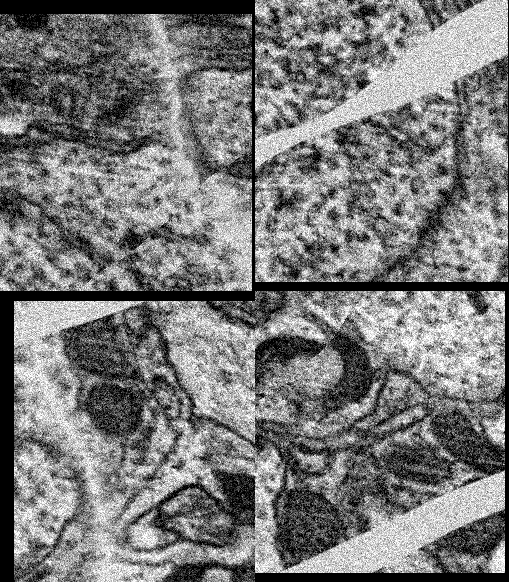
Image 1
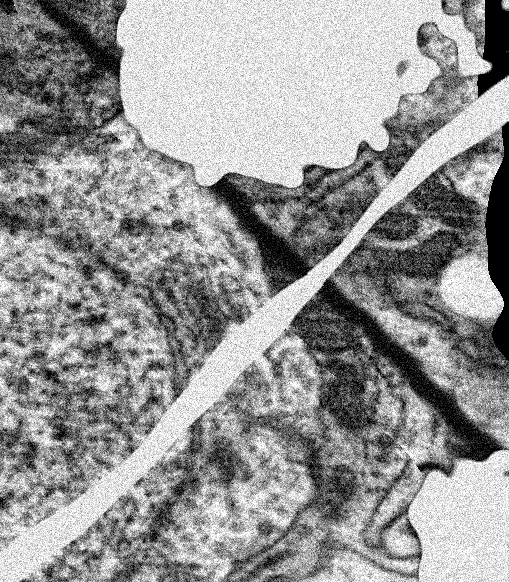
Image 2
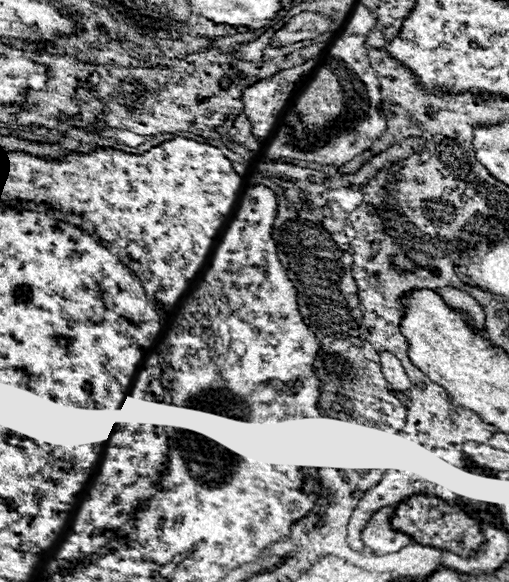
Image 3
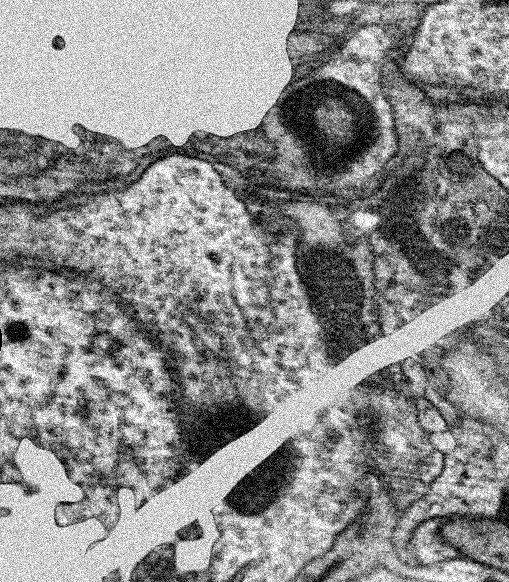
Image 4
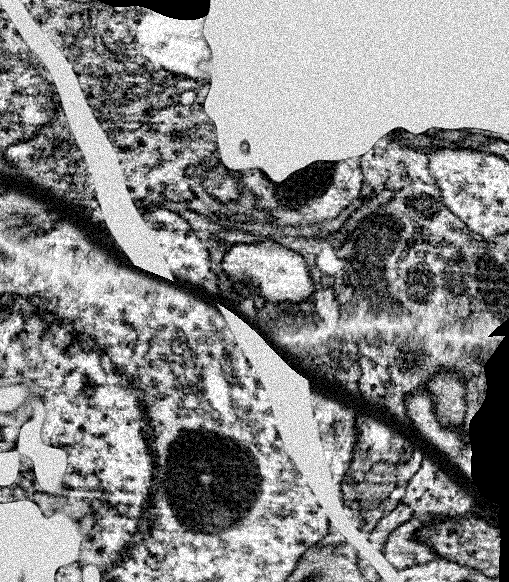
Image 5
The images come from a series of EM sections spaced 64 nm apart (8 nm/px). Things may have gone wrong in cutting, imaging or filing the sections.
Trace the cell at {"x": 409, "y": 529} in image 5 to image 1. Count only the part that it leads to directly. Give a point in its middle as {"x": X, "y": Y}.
{"x": 142, "y": 534}

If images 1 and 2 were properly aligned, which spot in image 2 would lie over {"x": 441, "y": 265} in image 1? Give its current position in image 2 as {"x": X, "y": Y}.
{"x": 173, "y": 564}

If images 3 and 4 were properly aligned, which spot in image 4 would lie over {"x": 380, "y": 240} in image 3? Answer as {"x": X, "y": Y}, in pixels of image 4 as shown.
{"x": 398, "y": 261}

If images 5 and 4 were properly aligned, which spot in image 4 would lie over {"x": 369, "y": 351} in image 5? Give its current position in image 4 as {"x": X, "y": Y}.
{"x": 393, "y": 296}

